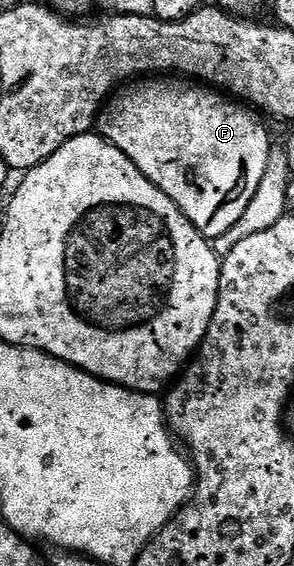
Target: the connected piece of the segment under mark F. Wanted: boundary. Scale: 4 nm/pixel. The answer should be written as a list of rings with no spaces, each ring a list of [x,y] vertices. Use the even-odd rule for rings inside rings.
[[[149,76],[121,89],[104,103],[100,111],[100,137],[119,147],[136,164],[139,172],[159,187],[206,238],[216,240],[233,225],[236,227],[241,221],[247,195],[256,189],[268,162],[271,138],[264,124],[256,118],[258,115],[248,105],[238,104],[220,89],[173,76]]]

